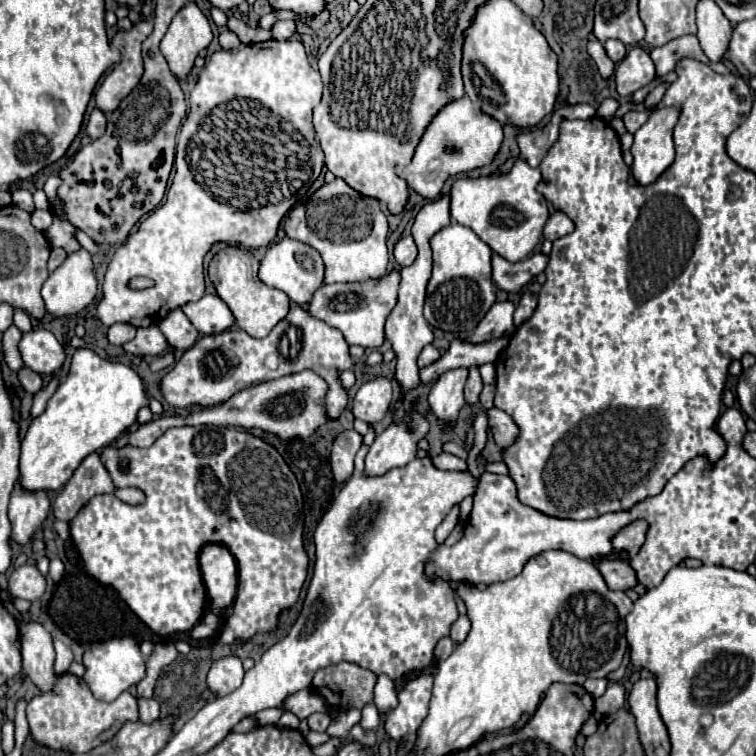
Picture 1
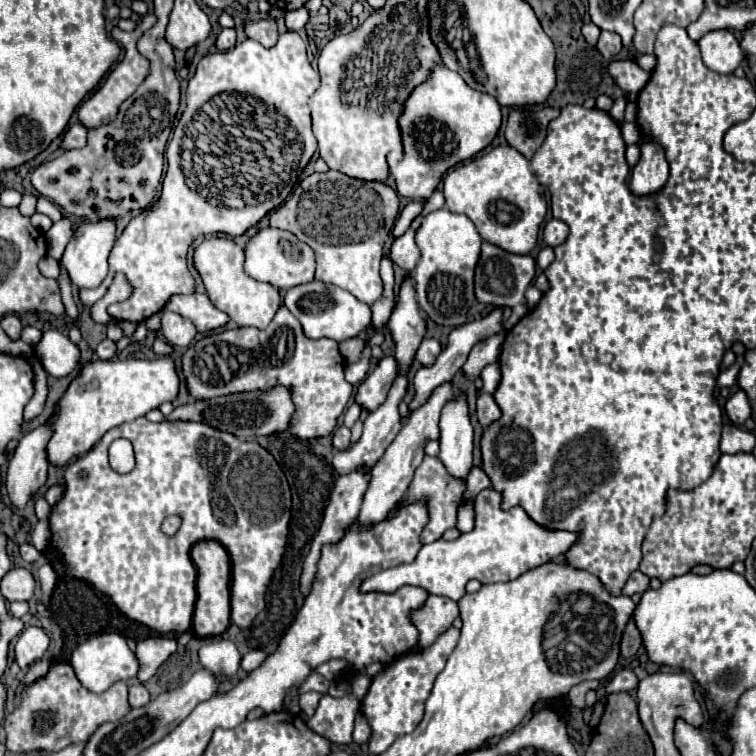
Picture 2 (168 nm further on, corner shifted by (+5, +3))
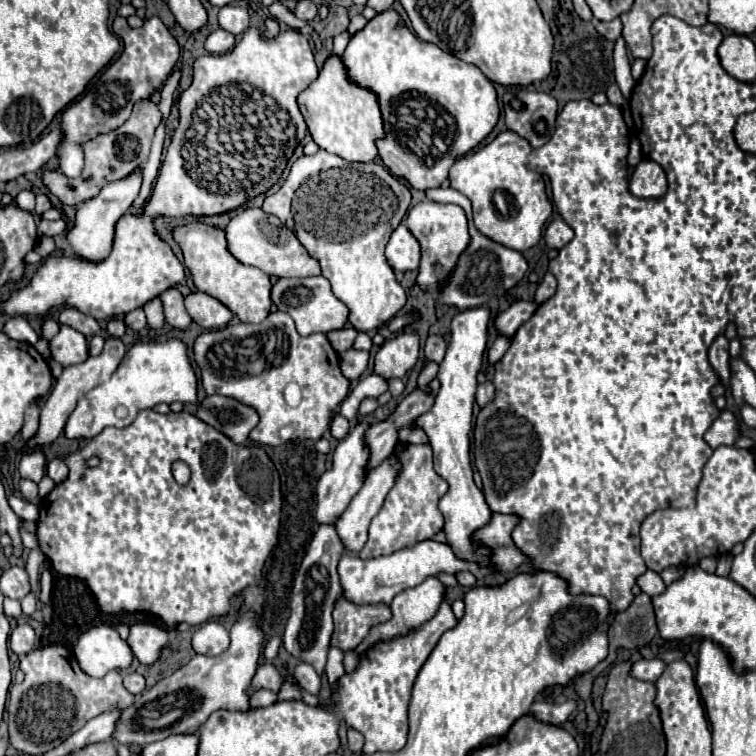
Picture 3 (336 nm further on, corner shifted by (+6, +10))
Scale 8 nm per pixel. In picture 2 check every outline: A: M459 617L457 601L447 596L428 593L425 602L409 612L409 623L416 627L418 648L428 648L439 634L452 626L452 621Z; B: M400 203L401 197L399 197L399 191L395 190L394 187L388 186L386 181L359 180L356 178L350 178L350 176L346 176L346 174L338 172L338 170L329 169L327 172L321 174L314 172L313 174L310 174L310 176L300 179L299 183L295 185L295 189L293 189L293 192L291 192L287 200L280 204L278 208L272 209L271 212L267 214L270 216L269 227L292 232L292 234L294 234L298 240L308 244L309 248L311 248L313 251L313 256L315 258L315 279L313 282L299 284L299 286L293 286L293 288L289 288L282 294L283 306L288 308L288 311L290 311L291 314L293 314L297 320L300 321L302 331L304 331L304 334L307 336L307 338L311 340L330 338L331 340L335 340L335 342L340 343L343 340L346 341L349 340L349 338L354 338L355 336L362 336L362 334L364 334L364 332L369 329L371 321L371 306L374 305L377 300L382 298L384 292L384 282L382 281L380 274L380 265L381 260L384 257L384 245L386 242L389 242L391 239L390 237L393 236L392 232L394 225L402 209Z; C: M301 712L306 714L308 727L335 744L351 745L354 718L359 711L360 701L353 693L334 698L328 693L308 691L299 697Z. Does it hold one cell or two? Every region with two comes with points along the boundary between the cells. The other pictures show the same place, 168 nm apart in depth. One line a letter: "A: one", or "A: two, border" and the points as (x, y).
A: one
B: two, border (315, 279), (333, 283), (349, 291), (357, 299), (370, 306)
C: two, border (323, 695), (316, 707), (308, 718)

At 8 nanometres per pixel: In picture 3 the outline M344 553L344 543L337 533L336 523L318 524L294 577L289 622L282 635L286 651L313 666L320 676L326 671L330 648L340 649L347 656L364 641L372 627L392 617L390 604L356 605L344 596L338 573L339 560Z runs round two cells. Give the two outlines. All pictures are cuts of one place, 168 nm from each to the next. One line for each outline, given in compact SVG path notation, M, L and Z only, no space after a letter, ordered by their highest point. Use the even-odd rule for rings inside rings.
M336 523L318 524L317 531L294 577L289 622L282 635L282 644L286 651L313 666L320 676L326 671L331 634L334 628L332 619L334 603L342 592L338 566L344 553L346 553L344 543L337 533Z
M344 592L334 603L332 619L334 628L331 634L330 648L343 651L347 656L364 641L372 627L389 621L392 617L390 604L356 605L347 600Z

